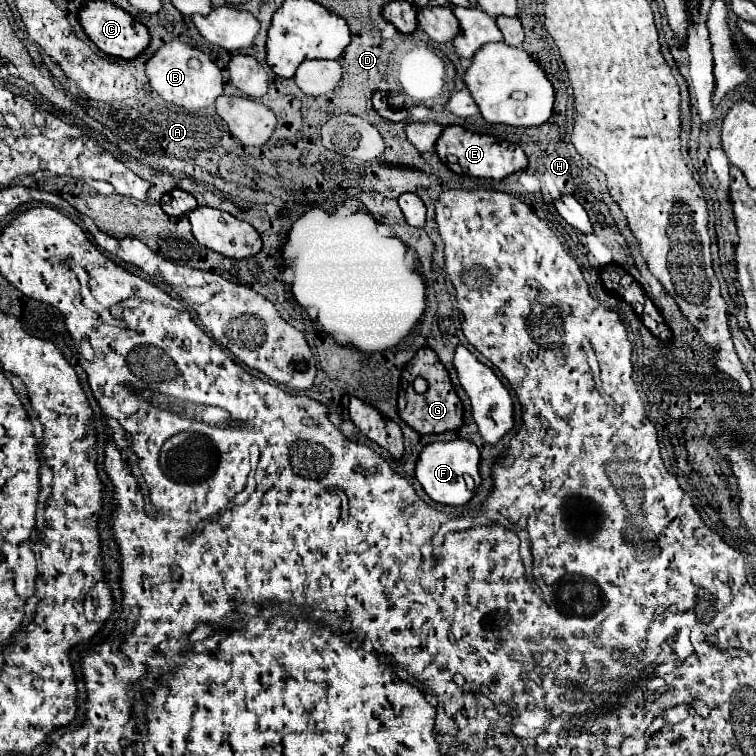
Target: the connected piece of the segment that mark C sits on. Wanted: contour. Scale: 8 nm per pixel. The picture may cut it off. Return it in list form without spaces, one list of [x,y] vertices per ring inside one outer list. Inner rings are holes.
[[[90,2],[80,10],[80,24],[84,28],[84,32],[88,34],[88,38],[106,54],[116,56],[116,58],[124,58],[124,60],[134,60],[136,56],[140,56],[148,46],[150,46],[150,34],[148,28],[138,22],[136,18],[132,18],[128,12],[124,12],[122,8],[110,4],[110,2]]]

